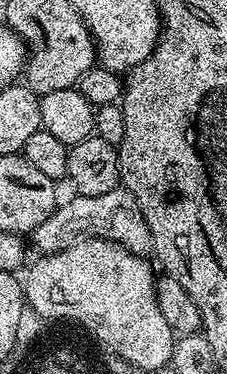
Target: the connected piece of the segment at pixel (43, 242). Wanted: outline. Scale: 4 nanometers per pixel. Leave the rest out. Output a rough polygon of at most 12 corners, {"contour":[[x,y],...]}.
{"contour":[[133,193],[72,194],[33,232],[39,255],[82,238],[155,242]]}

